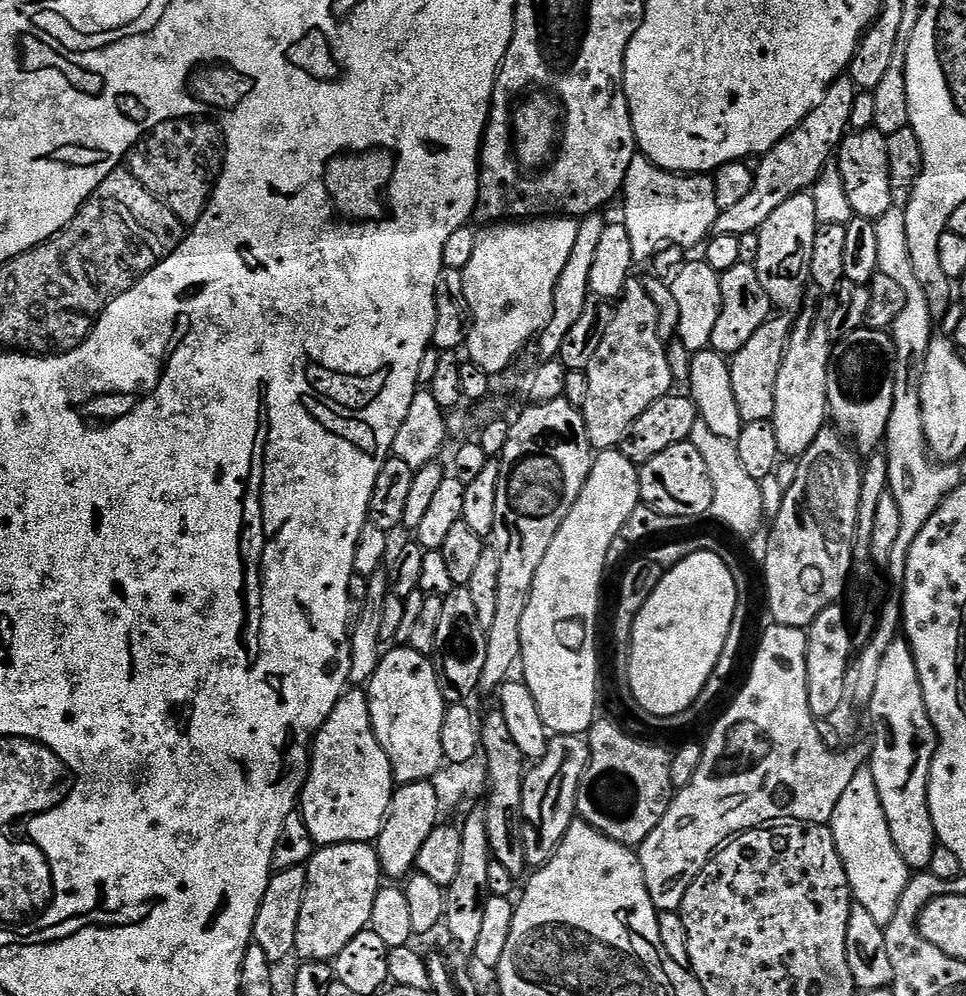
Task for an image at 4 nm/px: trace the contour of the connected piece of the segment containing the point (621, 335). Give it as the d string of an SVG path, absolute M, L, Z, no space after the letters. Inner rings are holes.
M633 278L615 301L602 346L588 367L590 391L582 409L586 434L597 453L619 449L628 432L654 403L673 391L666 342L659 337L659 312L639 279Z

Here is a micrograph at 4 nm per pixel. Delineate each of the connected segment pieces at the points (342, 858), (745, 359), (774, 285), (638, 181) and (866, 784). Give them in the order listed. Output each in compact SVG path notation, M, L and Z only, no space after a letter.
M371 843L325 844L317 847L316 853L313 854L306 867L308 885L302 902L302 914L298 918L295 955L301 956L304 960L328 960L328 962L332 962L335 961L338 954L342 954L342 949L350 942L350 938L354 938L360 932L365 931L372 923L374 898L378 898L382 887L380 859Z
M773 315L762 326L758 326L754 338L750 338L750 342L746 342L746 346L742 346L742 350L731 357L734 398L738 401L738 412L742 414L745 424L771 420L774 414L778 374L788 350L788 341L792 338L793 321L784 316L787 315Z
M800 192L790 198L770 214L760 228L758 258L755 270L762 281L762 287L770 298L773 309L799 309L804 303L812 278L812 259L814 258L814 238L818 221L815 214L815 198L808 192Z
M637 154L624 181L622 201L624 216L622 223L630 234L632 258L637 265L648 264L663 248L692 248L695 244L703 245L713 235L716 220L721 214L718 198L714 194L714 179L708 174L681 174L668 172L653 164L647 156Z
M860 767L858 774L850 778L850 786L846 786L842 798L838 798L838 806L834 806L830 827L850 882L853 901L866 909L878 926L887 928L908 885L910 870L906 862L902 862L894 838L890 838L886 810L882 810L882 798L878 798L878 786L871 767Z

